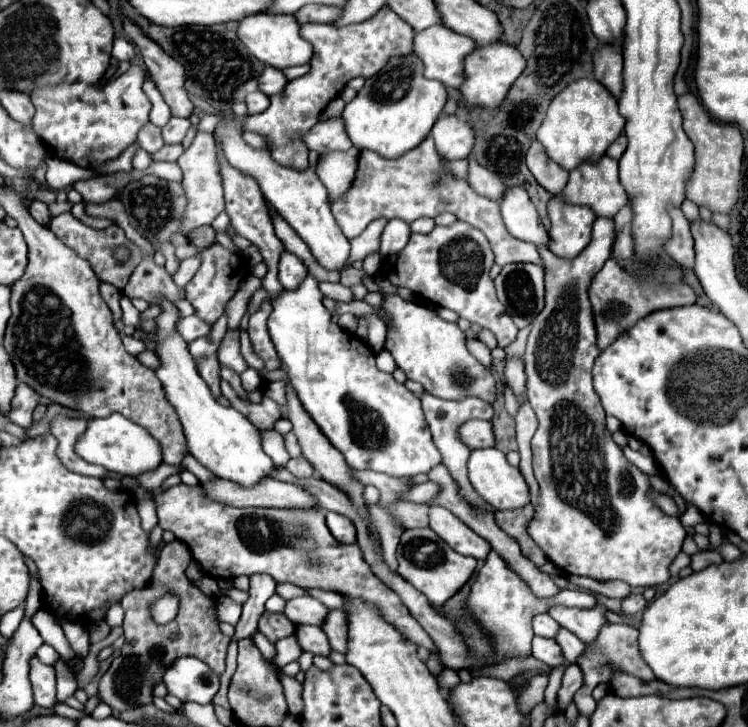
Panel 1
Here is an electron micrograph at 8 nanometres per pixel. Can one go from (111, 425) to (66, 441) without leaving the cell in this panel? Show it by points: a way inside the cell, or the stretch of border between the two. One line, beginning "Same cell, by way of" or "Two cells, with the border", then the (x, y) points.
Two cells, with the border (89, 419), (86, 430), (83, 431), (83, 434), (75, 443), (75, 453), (86, 460), (86, 462), (103, 466), (107, 471)

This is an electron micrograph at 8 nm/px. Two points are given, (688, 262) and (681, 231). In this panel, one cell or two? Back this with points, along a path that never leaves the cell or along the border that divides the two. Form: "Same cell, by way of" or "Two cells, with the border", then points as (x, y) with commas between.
Same cell, by way of (686, 246)

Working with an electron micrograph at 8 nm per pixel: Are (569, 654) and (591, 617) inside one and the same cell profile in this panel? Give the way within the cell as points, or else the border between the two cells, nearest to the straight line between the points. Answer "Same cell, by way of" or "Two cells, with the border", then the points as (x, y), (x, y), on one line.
Two cells, with the border (561, 627), (567, 628), (585, 643)

